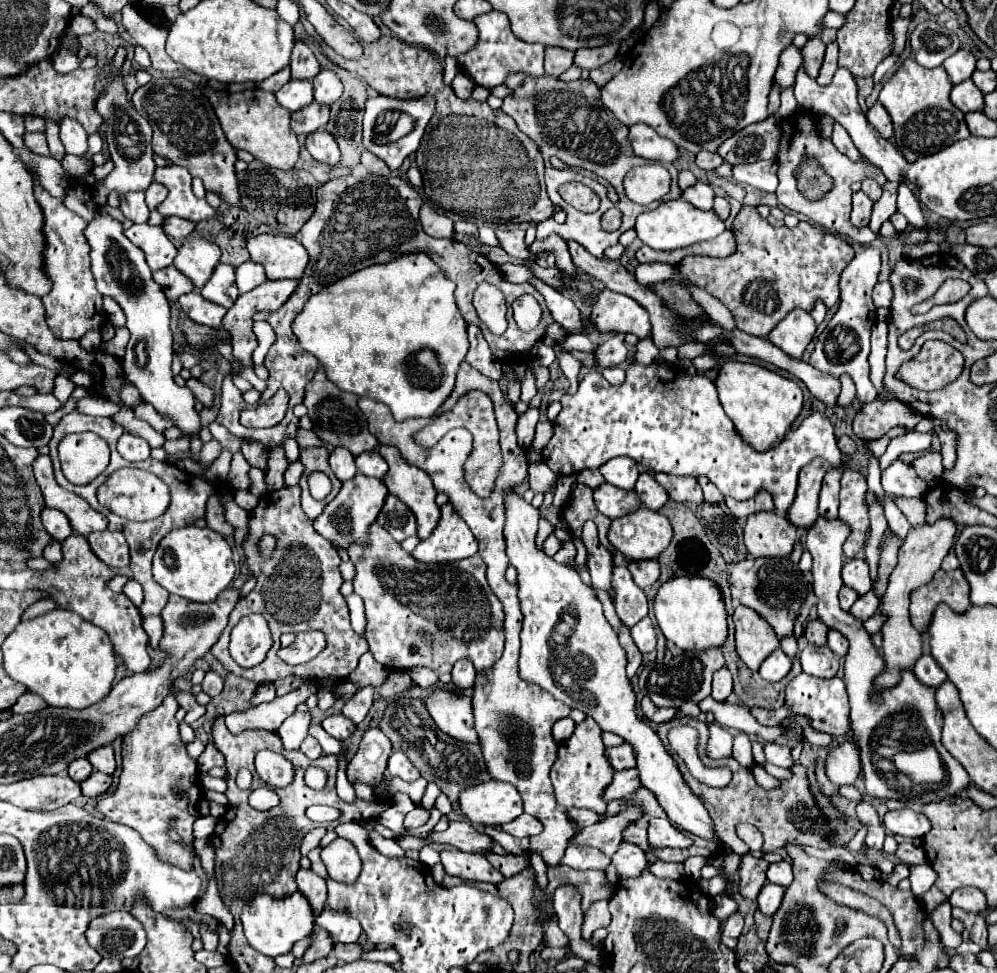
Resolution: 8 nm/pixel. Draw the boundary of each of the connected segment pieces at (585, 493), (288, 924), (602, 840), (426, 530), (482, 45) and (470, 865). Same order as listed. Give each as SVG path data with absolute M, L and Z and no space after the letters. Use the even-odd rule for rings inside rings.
M577 483L575 489L571 491L571 497L569 501L565 503L563 507L563 517L571 529L571 533L575 537L581 535L581 527L583 527L583 521L591 519L597 529L599 529L599 539L601 543L609 549L609 551L615 551L611 545L609 545L609 539L607 539L607 529L611 525L611 519L605 517L603 513L597 511L595 503L593 503L593 489L583 485L583 483Z
M295 891L293 895L283 899L275 899L273 895L257 895L253 901L245 905L241 921L249 945L267 957L277 957L289 953L293 943L311 935L315 917L313 911L309 909L309 901L305 901L305 897L301 897L301 893Z
M637 807L621 809L617 815L605 817L599 823L581 829L579 833L575 833L569 839L569 843L585 845L585 847L595 847L595 849L603 851L607 857L611 857L619 849L621 831L625 829L625 825L637 821L637 817L641 817L641 811Z
M379 445L379 453L383 455L383 459L385 459L387 465L389 465L389 471L387 471L387 475L383 477L383 483L387 485L387 489L389 489L391 495L399 497L399 499L413 511L413 515L415 515L415 519L417 519L417 531L419 531L417 537L419 537L419 539L427 539L427 537L433 533L433 529L437 527L437 521L439 521L439 517L441 517L441 511L439 511L439 507L437 507L437 503L435 503L437 491L435 491L435 487L433 487L429 475L423 473L421 469L417 469L415 465L409 465L409 463L399 455L399 451L393 449L393 447L389 447L389 445Z
M489 11L483 15L477 15L473 19L479 39L477 43L463 55L457 57L459 67L463 73L467 73L477 85L485 89L493 89L497 85L503 85L509 73L525 73L531 77L543 77L543 51L545 47L539 43L525 43L513 35L509 29L509 19L501 11Z
M445 849L439 855L447 875L455 875L469 881L489 881L489 883L503 881L503 875L481 855L461 853L459 849Z

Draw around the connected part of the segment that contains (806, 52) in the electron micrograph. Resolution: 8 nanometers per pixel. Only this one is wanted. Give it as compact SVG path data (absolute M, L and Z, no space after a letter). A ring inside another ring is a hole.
M813 37L807 41L807 45L801 49L803 51L803 65L805 69L809 69L809 77L817 77L821 63L823 63L823 55L825 55L825 43L819 37Z

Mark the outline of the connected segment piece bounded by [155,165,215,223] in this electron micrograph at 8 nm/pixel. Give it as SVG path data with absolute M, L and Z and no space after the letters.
M173 165L173 167L157 167L155 171L155 181L163 183L169 189L169 197L157 207L157 211L163 217L183 217L189 221L205 221L215 215L215 209L205 201L197 199L191 191L191 175Z

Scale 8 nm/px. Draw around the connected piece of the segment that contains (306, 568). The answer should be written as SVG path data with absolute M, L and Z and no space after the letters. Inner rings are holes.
M283 487L279 491L263 493L259 497L259 505L253 509L249 517L247 537L243 541L247 565L257 577L257 585L247 597L243 597L237 603L229 617L229 625L223 629L219 641L211 649L211 653L225 665L227 671L251 679L255 683L271 683L277 679L285 679L287 675L311 683L327 679L343 681L351 675L351 671L355 671L359 657L369 649L365 637L357 635L351 629L349 609L343 601L343 595L339 593L339 587L343 583L343 577L339 573L341 557L325 537L317 535L317 531L313 529L313 521L301 509L299 495L301 495L299 487ZM265 533L271 533L273 537L279 539L277 553L271 557L271 561L261 561L257 553L257 537ZM249 613L265 615L273 631L273 649L269 651L269 659L265 659L265 663L253 669L243 669L229 655L229 633L239 623L239 619ZM311 629L319 629L325 633L327 649L325 655L319 655L321 661L313 665L315 667L313 673L297 673L295 667L285 667L285 663L281 663L281 659L277 657L277 651L281 647L279 637L287 631L311 631Z

